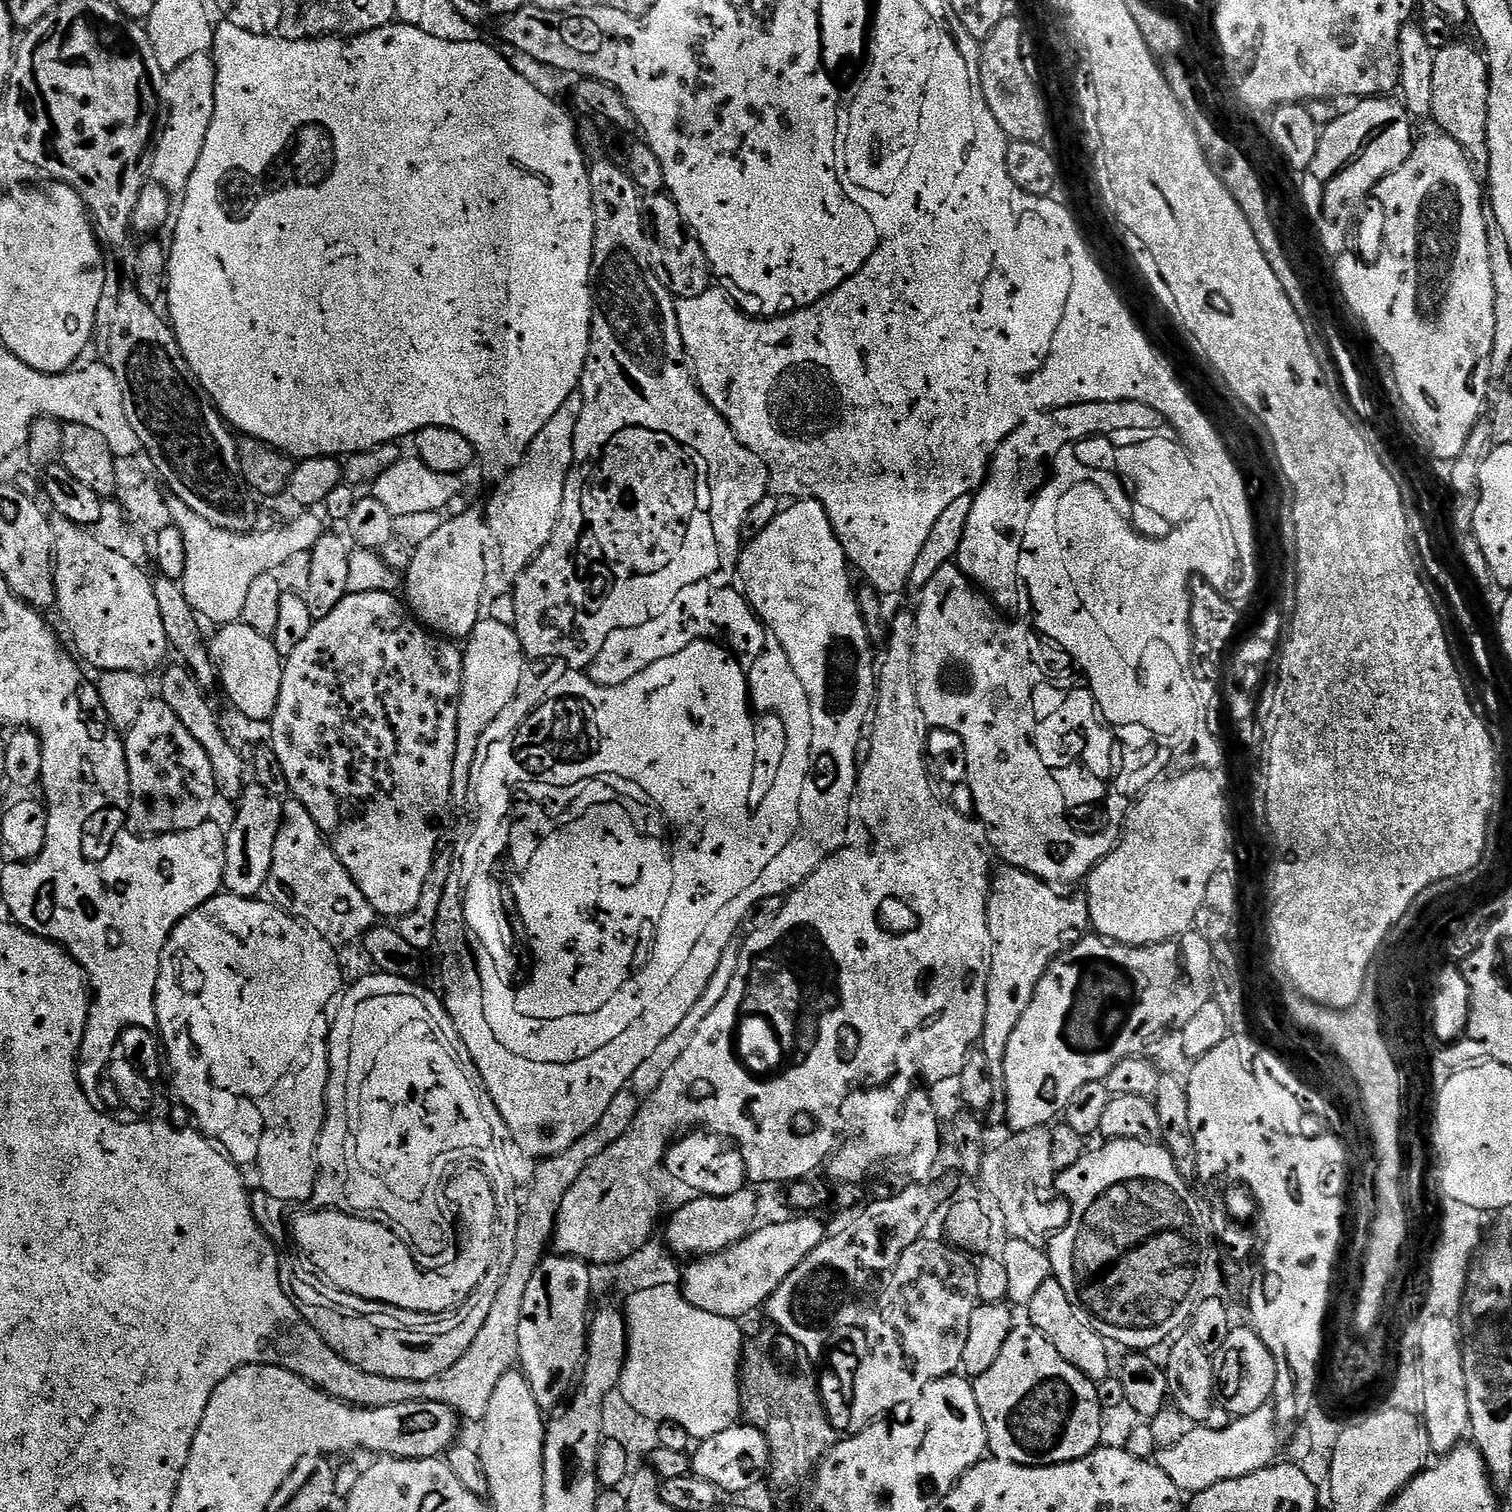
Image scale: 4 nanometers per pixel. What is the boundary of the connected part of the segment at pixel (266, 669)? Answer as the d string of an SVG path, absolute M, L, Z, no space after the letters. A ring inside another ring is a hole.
M237 622L223 625L216 632L216 636L213 640L211 638L208 645L212 661L218 673L219 683L222 690L224 686L224 690L232 702L230 703L231 707L254 722L265 723L269 721L273 716L274 710L277 709L278 698L281 696L284 658L278 654L276 645L273 643L271 637L256 632L254 628L246 623Z

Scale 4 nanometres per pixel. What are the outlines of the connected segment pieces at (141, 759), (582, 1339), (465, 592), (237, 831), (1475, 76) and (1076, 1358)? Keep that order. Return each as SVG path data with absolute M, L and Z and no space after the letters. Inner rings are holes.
M149 698L132 727L127 729L123 741L125 760L128 763L129 806L120 806L122 829L129 827L136 835L155 838L185 832L199 824L209 823L212 803L218 800L214 770L210 770L210 758L206 758L206 750L194 742L190 730L178 722L178 716L174 710L170 710L170 706L166 706L164 700Z
M575 1258L565 1259L563 1263L564 1266L553 1272L552 1280L542 1276L532 1278L530 1286L526 1286L526 1298L522 1298L522 1318L518 1322L518 1342L520 1343L518 1364L530 1382L530 1390L541 1410L556 1410L561 1407L562 1401L573 1391L581 1375L585 1352L588 1349L590 1321L588 1295L592 1292L593 1269L583 1260Z
M462 513L460 517L445 519L440 530L435 531L426 542L415 545L414 562L410 562L410 570L406 573L406 604L421 624L441 637L466 638L482 618L480 603L485 603L484 587L488 584L488 556L484 553L484 532L486 536L485 517Z
M255 782L249 783L240 796L236 808L236 821L226 832L226 870L224 871L224 888L233 896L256 898L265 891L268 875L272 869L274 858L274 842L278 838L278 830L284 813L283 803L277 797L270 795L262 786Z
M1449 42L1433 58L1433 106L1431 119L1443 135L1454 138L1473 165L1488 163L1488 61L1468 44Z
M1048 1277L1041 1289L1034 1294L1029 1305L1027 1320L1029 1325L1039 1330L1061 1354L1062 1358L1070 1362L1076 1369L1081 1370L1093 1383L1100 1384L1110 1372L1109 1345L1103 1336L1098 1335L1095 1329L1089 1326L1077 1315L1076 1306L1062 1289L1061 1283L1055 1277Z

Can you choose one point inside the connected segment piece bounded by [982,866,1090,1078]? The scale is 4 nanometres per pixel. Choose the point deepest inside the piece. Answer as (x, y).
(1030, 925)

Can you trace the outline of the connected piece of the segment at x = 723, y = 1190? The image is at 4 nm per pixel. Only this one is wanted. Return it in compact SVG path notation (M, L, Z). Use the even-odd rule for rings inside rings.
M692 1130L681 1135L669 1147L663 1167L678 1183L693 1188L696 1191L693 1193L700 1196L729 1196L738 1194L738 1190L746 1187L744 1159L740 1149L725 1137L707 1130Z

